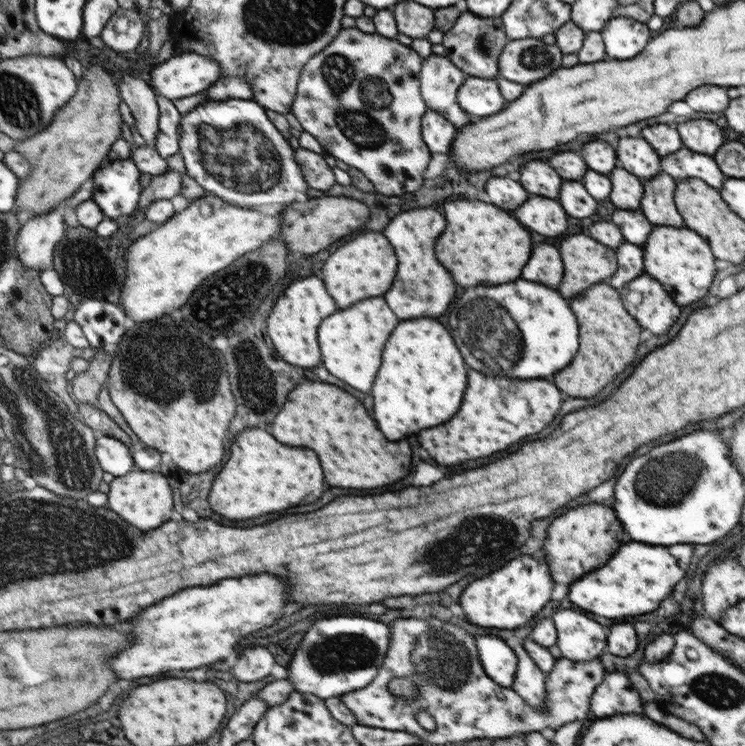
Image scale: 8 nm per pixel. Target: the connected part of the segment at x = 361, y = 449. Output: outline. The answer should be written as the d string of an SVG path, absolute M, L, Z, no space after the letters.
M304 382L296 386L288 394L286 404L274 418L270 430L282 444L312 448L322 462L330 486L360 490L380 488L404 478L412 468L408 444L386 440L362 402L332 384Z

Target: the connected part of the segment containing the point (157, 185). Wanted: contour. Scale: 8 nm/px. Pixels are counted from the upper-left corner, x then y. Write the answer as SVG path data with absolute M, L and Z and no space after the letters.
M169 169L164 174L153 176L151 183L148 187L146 187L146 190L142 192L141 196L141 208L143 212L137 211L140 216L144 213L144 210L148 208L149 204L152 204L155 200L158 199L171 199L173 196L180 195L182 188L183 188L183 180L181 179L183 174L181 174L179 171L175 171L174 169Z

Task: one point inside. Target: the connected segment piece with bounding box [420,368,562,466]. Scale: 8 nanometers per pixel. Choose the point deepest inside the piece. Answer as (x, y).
(496, 413)

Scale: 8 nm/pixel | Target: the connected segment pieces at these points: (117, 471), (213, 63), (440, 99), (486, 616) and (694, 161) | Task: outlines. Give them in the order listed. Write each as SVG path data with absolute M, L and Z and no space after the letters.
M102 435L97 439L96 455L99 464L102 462L102 468L106 468L112 476L128 475L134 468L128 448L118 439Z
M190 52L156 63L148 76L154 92L172 102L212 87L221 79L222 72L217 60Z
M432 53L421 62L421 74L419 86L422 98L430 110L438 111L444 115L454 126L456 132L462 130L462 126L472 124L478 117L468 114L457 101L457 92L468 76L462 72L448 57Z
M532 555L518 556L500 570L490 572L488 576L472 582L464 590L464 602L461 606L466 618L470 618L472 624L494 626L494 628L504 628L504 626L518 628L528 620L532 620L536 610L542 610L550 602L554 584L544 557L538 560Z
M688 148L664 156L662 158L662 172L673 176L676 180L686 180L686 178L702 178L708 186L720 190L724 182L724 174L718 170L714 158L702 156L698 152L690 152Z

